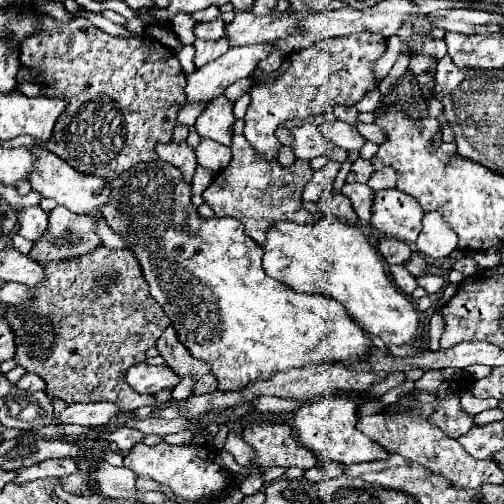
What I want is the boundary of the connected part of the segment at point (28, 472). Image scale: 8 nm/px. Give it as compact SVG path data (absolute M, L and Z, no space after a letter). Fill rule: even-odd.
M71 457L49 459L42 461L39 465L19 468L17 470L15 482L25 483L25 481L32 481L35 479L69 475L69 473L73 473L75 469L77 469L77 465L75 465L75 459L71 459ZM63 467L65 467L65 471L63 471Z

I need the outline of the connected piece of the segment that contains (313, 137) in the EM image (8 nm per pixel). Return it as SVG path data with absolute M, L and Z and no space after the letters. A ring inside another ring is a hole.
M311 123L295 127L295 129L291 129L291 133L293 133L293 139L295 139L293 153L299 159L311 161L311 159L315 159L319 155L329 157L331 151L333 151L333 143L327 141L327 137L323 137L319 133L319 129L315 125L311 125Z

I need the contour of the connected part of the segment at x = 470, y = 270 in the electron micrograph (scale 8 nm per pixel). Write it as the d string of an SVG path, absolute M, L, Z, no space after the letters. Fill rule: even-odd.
M463 256L457 260L453 265L453 269L461 272L462 274L467 274L467 276L475 275L478 271L475 261L473 261L469 256Z

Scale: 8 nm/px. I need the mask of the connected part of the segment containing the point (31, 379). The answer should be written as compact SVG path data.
M27 373L21 381L15 383L19 389L25 389L25 391L45 391L45 381L35 375L35 373Z

